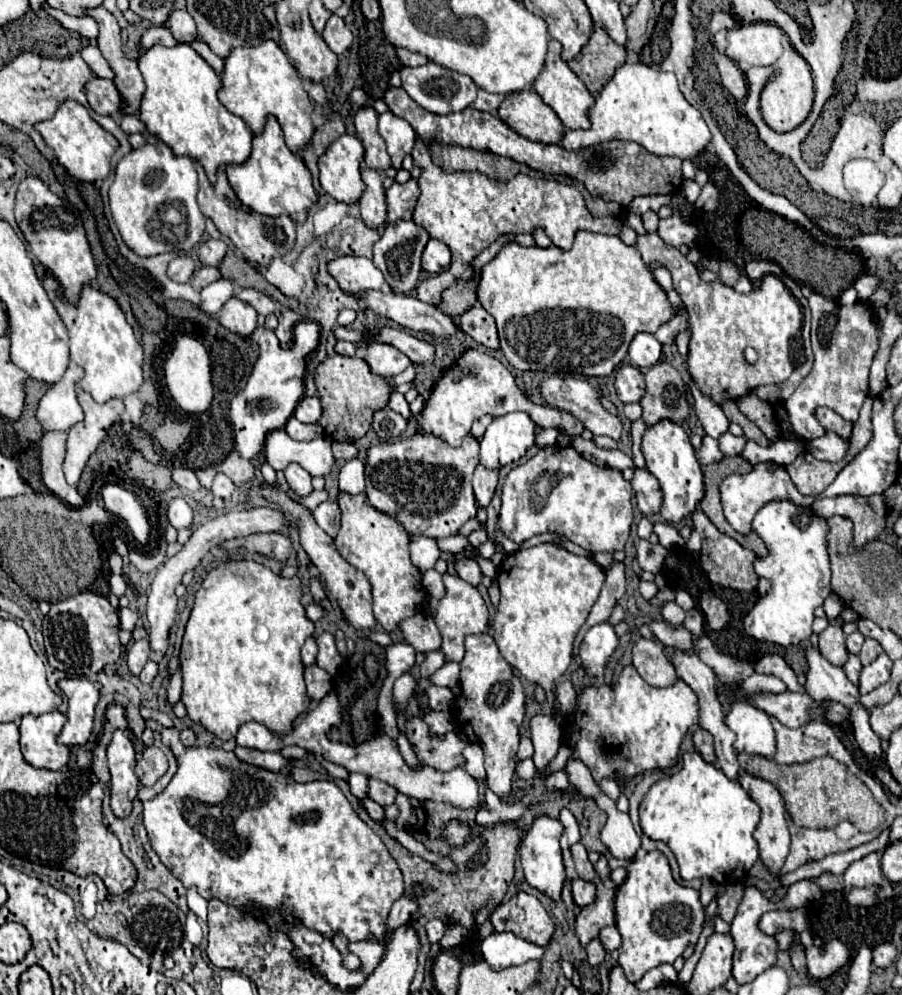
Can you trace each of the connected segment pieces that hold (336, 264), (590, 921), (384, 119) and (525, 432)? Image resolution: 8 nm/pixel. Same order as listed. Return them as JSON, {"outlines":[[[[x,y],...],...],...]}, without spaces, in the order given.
{"outlines":[[[[342,256],[342,258],[328,262],[328,270],[336,278],[340,288],[346,292],[352,292],[352,294],[362,292],[362,290],[392,292],[392,288],[386,284],[382,272],[368,258]]],[[[602,856],[598,864],[594,864],[594,872],[598,876],[598,880],[594,882],[598,896],[592,904],[584,906],[576,918],[576,934],[582,946],[586,946],[592,938],[596,938],[604,926],[616,924],[616,918],[614,918],[616,884],[610,878],[610,866],[606,856]]],[[[384,112],[378,118],[378,134],[384,138],[388,154],[392,158],[392,168],[402,168],[402,158],[412,152],[416,142],[416,132],[404,120],[394,116],[392,112]]],[[[510,412],[494,418],[480,440],[482,466],[502,468],[520,460],[528,448],[534,446],[534,436],[536,424],[526,416],[526,412]]]]}

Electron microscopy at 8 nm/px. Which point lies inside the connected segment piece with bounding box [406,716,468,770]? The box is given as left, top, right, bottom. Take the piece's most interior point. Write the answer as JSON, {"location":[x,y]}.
{"location":[443,752]}

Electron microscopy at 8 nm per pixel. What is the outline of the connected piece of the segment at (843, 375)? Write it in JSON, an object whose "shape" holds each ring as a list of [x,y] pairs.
{"shape":[[[812,292],[808,300],[812,308],[812,350],[816,356],[814,368],[784,402],[788,422],[794,434],[804,442],[825,435],[825,430],[820,429],[818,420],[814,418],[816,406],[828,406],[852,424],[858,420],[858,412],[868,396],[868,374],[872,358],[880,348],[878,322],[870,304],[858,300],[852,306],[836,306],[832,300],[826,300],[818,292]]]}

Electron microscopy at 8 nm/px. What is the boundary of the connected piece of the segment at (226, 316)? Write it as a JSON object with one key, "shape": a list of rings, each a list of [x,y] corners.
{"shape":[[[230,298],[218,314],[218,322],[240,336],[250,336],[256,330],[256,318],[256,310],[238,298]]]}

